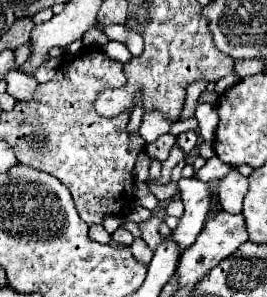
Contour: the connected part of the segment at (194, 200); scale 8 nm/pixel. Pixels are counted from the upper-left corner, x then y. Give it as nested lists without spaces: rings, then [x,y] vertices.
[[[181,178],[178,184],[181,187],[181,201],[185,205],[185,213],[169,239],[175,241],[183,251],[189,245],[193,245],[193,241],[203,229],[211,207],[211,191],[207,183],[192,181],[192,178]]]

